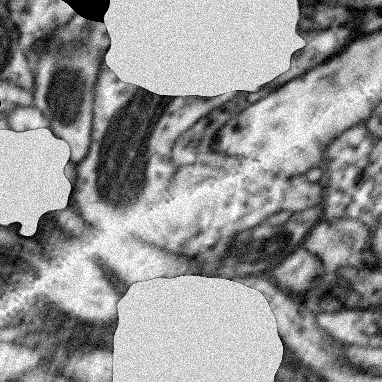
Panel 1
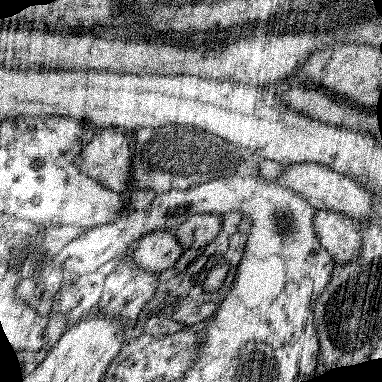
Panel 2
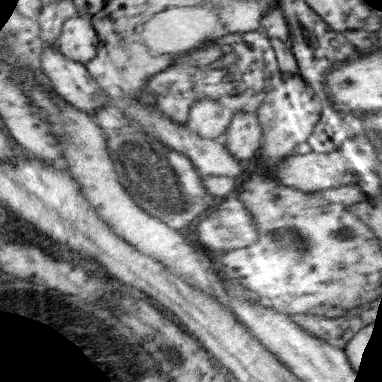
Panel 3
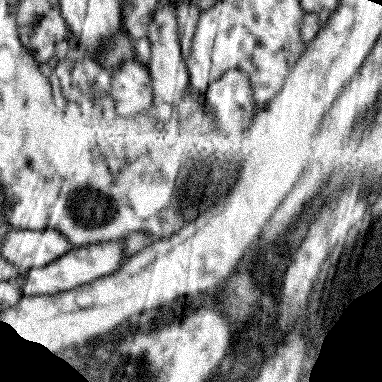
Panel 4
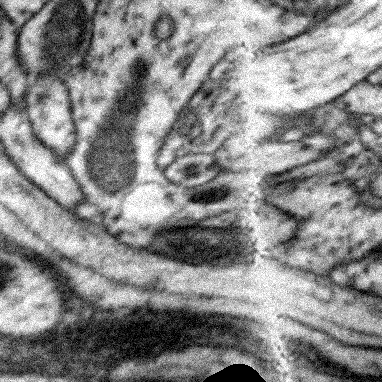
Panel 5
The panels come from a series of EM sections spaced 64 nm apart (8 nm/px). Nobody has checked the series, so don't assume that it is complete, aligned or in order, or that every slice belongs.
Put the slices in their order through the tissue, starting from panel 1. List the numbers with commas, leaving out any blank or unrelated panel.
1, 5, 4, 2, 3

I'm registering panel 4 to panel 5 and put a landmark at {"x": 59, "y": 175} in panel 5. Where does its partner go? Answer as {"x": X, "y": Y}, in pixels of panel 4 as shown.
{"x": 78, "y": 261}

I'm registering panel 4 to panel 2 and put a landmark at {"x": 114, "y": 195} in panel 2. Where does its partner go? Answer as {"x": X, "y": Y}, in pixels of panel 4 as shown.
{"x": 200, "y": 90}

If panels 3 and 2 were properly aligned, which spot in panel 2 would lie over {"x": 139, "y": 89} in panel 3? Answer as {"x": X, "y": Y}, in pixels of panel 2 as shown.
{"x": 258, "y": 211}

